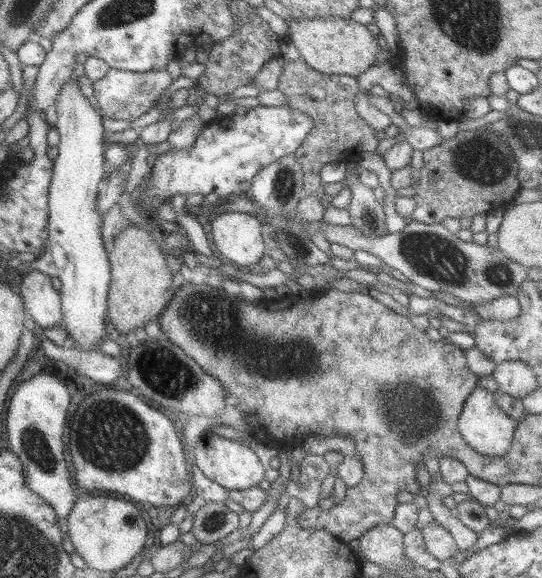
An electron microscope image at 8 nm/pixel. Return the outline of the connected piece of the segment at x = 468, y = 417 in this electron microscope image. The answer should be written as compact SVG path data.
M475 385L471 393L467 395L461 412L459 413L456 428L465 444L486 457L503 457L511 439L514 436L516 422L503 412L502 408L493 400L493 393L485 391L479 385Z

